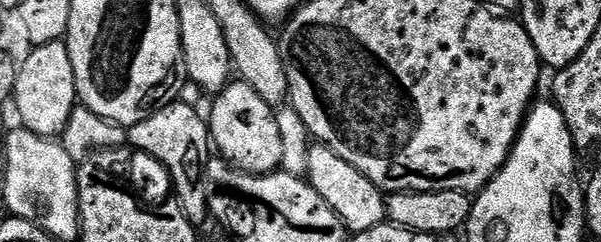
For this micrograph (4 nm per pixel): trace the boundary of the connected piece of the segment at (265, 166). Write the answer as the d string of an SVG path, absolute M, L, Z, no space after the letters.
M243 81L229 82L213 99L212 115L207 116L207 121L211 142L215 150L220 150L219 158L253 175L275 172L282 161L282 133L278 133L273 104L262 101Z

